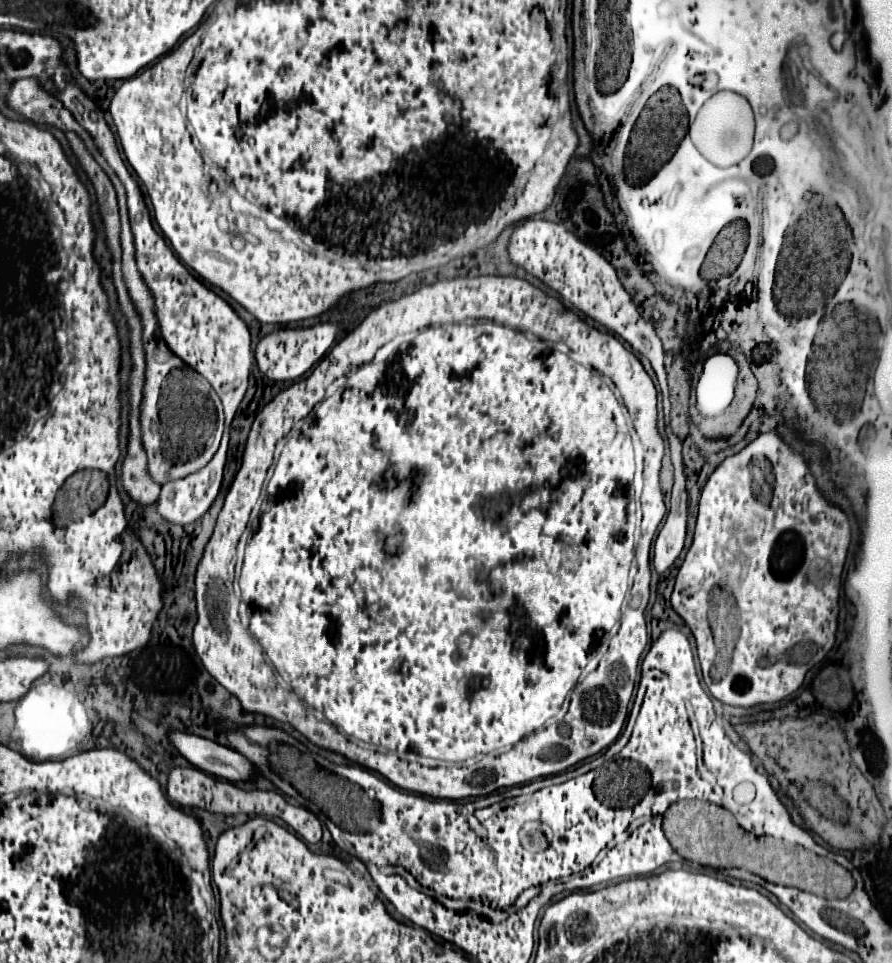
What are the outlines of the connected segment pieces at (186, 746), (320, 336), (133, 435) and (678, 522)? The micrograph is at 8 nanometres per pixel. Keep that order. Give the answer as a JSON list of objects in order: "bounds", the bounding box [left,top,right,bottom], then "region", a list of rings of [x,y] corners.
[{"bounds":[167,730,253,782],"region":[[[169,730],[167,738],[179,750],[179,754],[183,754],[183,758],[207,774],[225,778],[229,782],[247,780],[253,774],[253,764],[223,744],[181,730]]]},{"bounds":[255,322,339,382],"region":[[[339,322],[317,324],[313,328],[299,328],[299,330],[279,330],[265,336],[255,349],[255,359],[259,370],[274,382],[297,380],[301,378],[315,362],[323,358],[327,348],[335,342],[339,334]]]},{"bounds":[121,408,161,506],"region":[[[139,408],[135,416],[129,416],[129,436],[127,436],[127,456],[121,466],[121,484],[133,502],[139,506],[155,504],[161,486],[155,484],[147,474],[147,458],[141,448],[139,438]]]},{"bounds":[653,437,687,576],"region":[[[668,437],[671,462],[675,468],[675,484],[671,496],[671,508],[665,518],[663,528],[657,534],[653,546],[653,564],[657,574],[661,576],[681,554],[685,542],[685,524],[687,524],[687,490],[685,490],[685,474],[681,462],[681,442],[678,437]]]}]

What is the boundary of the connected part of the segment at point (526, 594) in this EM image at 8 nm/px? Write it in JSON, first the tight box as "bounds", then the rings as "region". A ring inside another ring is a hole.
{"bounds":[193,250,665,800],"region":[[[477,250],[467,254],[467,256],[453,258],[447,264],[427,268],[423,272],[413,272],[416,275],[420,275],[421,288],[417,292],[413,292],[409,296],[403,296],[397,302],[387,302],[387,304],[375,308],[353,332],[347,334],[341,342],[337,342],[332,347],[331,352],[317,364],[317,368],[311,372],[311,375],[300,380],[300,382],[309,382],[309,404],[315,404],[313,412],[305,420],[297,420],[291,428],[291,421],[293,420],[287,416],[287,414],[291,414],[291,404],[268,403],[266,406],[269,430],[279,430],[279,432],[257,432],[257,415],[255,416],[249,440],[245,444],[243,464],[241,464],[241,468],[239,468],[239,472],[237,472],[237,476],[235,476],[235,480],[233,480],[233,484],[231,484],[231,488],[229,488],[229,492],[225,496],[225,504],[223,504],[223,508],[219,512],[217,526],[213,530],[211,540],[205,546],[205,554],[203,554],[195,574],[197,624],[195,624],[195,630],[193,630],[193,646],[197,650],[197,656],[203,662],[205,670],[221,686],[225,686],[231,694],[235,694],[245,710],[259,712],[259,714],[271,716],[271,718],[281,720],[281,722],[289,722],[303,736],[307,736],[313,744],[343,754],[351,762],[355,762],[355,764],[359,764],[363,768],[369,768],[369,770],[385,776],[388,782],[403,788],[403,790],[419,792],[419,794],[425,794],[425,796],[431,796],[431,798],[447,798],[447,800],[461,800],[461,798],[471,798],[471,796],[487,796],[487,794],[491,794],[491,792],[495,792],[499,788],[509,788],[509,786],[533,782],[539,776],[541,778],[555,776],[559,772],[565,772],[569,766],[599,754],[601,750],[605,750],[607,746],[611,746],[617,740],[621,734],[623,722],[628,717],[628,704],[631,700],[633,686],[635,686],[635,678],[637,678],[637,662],[639,662],[639,656],[643,654],[643,650],[645,650],[645,646],[649,642],[649,636],[647,636],[647,630],[645,630],[645,616],[643,616],[647,600],[649,600],[649,578],[639,578],[639,576],[643,576],[643,564],[647,564],[647,576],[651,576],[651,572],[649,572],[649,548],[651,548],[651,542],[655,538],[657,526],[659,526],[661,518],[665,516],[663,492],[661,492],[661,486],[659,486],[659,470],[661,470],[661,458],[663,458],[663,438],[657,432],[657,390],[653,386],[653,380],[649,378],[649,374],[641,366],[641,362],[613,334],[603,334],[597,328],[591,328],[575,312],[567,310],[557,298],[547,296],[539,288],[531,286],[527,280],[519,280],[519,278],[513,278],[513,276],[487,276],[488,274],[480,276],[477,274],[477,270],[473,268],[475,252]],[[290,429],[291,435],[294,432],[296,434],[289,438],[289,442],[285,444],[285,448],[283,448],[283,452],[279,456],[279,464],[277,464],[277,468],[275,468],[275,472],[273,472],[273,476],[271,476],[271,480],[267,484],[265,500],[261,504],[259,526],[257,526],[255,534],[251,536],[251,540],[247,542],[247,548],[245,548],[245,560],[243,560],[243,568],[241,568],[241,584],[239,586],[241,586],[243,600],[247,603],[243,604],[244,607],[240,607],[241,610],[237,614],[239,598],[234,594],[233,583],[239,536],[243,534],[243,530],[247,526],[247,520],[249,520],[249,514],[251,514],[253,506],[257,504],[257,500],[260,498],[266,481],[267,471],[273,464],[275,444],[285,437],[290,432]],[[629,569],[636,569],[637,576],[634,577],[635,582],[633,581],[632,584],[629,578]],[[611,628],[613,628],[615,636],[613,638],[607,636],[600,641],[599,638],[607,630],[611,630]],[[357,654],[365,654],[363,660],[357,660],[355,658]]]}

